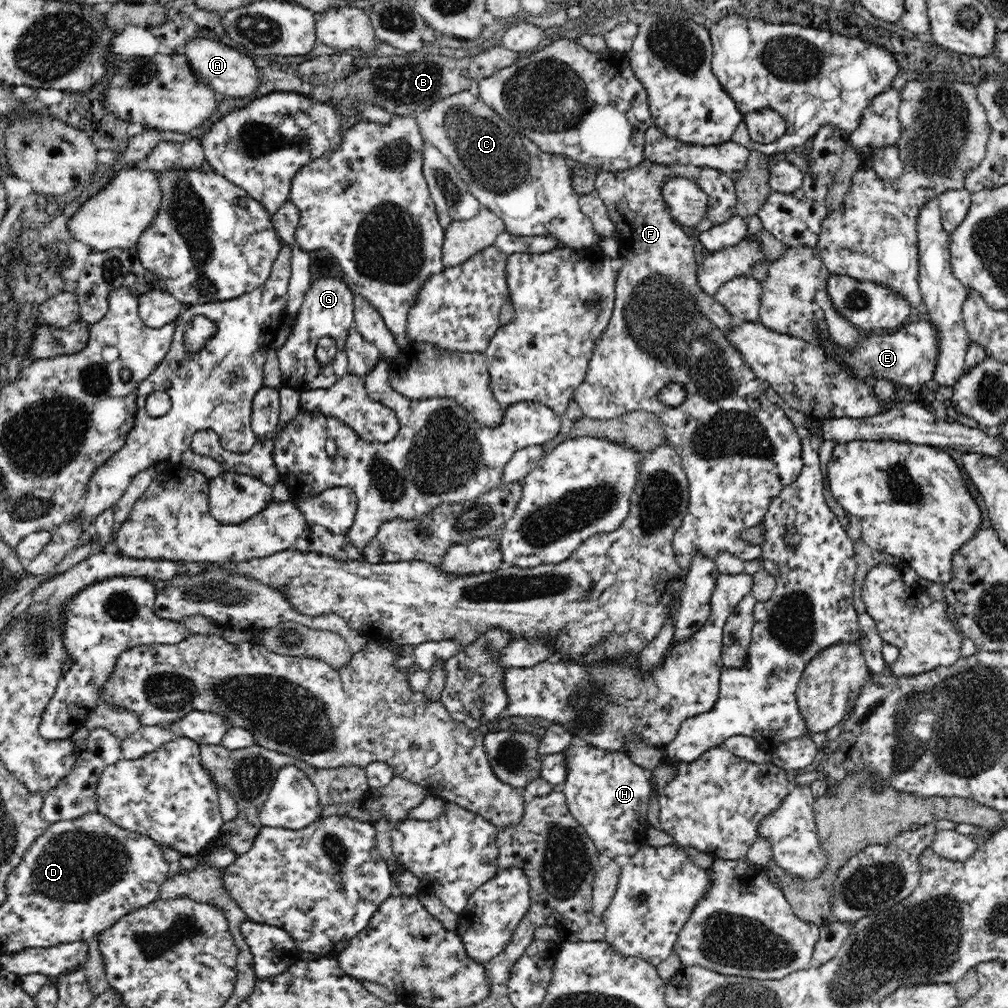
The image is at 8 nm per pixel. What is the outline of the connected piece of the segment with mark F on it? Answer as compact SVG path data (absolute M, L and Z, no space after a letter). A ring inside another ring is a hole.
M643 160L639 165L634 166L634 168L616 172L602 171L597 175L594 184L595 190L598 192L606 207L608 207L610 218L616 223L616 227L620 229L620 236L617 237L617 240L620 241L618 261L616 264L618 276L616 276L614 310L612 318L610 319L610 324L606 326L606 330L604 330L600 335L600 338L598 338L596 347L592 353L588 371L586 371L585 380L578 388L576 388L572 399L582 408L583 417L590 419L612 420L627 413L644 411L645 413L656 415L658 421L662 423L667 442L680 455L683 471L686 473L690 490L686 516L684 516L681 525L674 533L672 541L677 565L682 570L689 568L691 560L693 559L693 554L696 551L700 551L702 555L706 555L706 557L712 560L722 551L728 551L730 554L734 554L744 561L760 559L761 547L740 539L740 534L747 528L760 525L772 499L775 499L776 496L782 492L782 488L792 485L794 480L798 478L798 475L803 468L802 441L797 433L798 428L787 418L787 415L785 414L786 404L784 399L780 398L780 395L776 394L776 414L774 414L774 410L770 410L770 412L764 412L764 410L762 410L762 386L769 387L769 385L762 380L759 380L758 377L754 375L754 371L752 371L752 368L744 361L742 354L738 353L738 351L736 351L728 342L725 333L715 324L712 324L707 317L697 309L697 304L695 304L695 292L700 291L701 286L697 281L698 265L696 265L694 243L691 236L684 233L682 227L676 225L676 222L674 221L675 218L669 213L669 208L666 206L661 193L662 185L666 184L670 178L680 175L674 173L674 170L672 170L670 165L658 164L648 160ZM672 382L682 384L687 391L686 400L684 400L680 406L676 406L677 408L662 404L658 398L660 390L662 390L666 384L672 384Z

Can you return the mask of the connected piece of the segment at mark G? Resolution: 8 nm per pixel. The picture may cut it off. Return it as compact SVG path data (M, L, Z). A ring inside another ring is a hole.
M322 277L310 283L306 291L302 306L298 314L293 318L289 335L286 337L282 348L277 351L282 371L283 387L293 389L304 394L310 390L331 388L348 372L349 364L345 340L349 328L354 322L354 293L343 280L334 277ZM322 337L336 339L337 353L332 364L321 366L317 360L316 350L318 341Z

